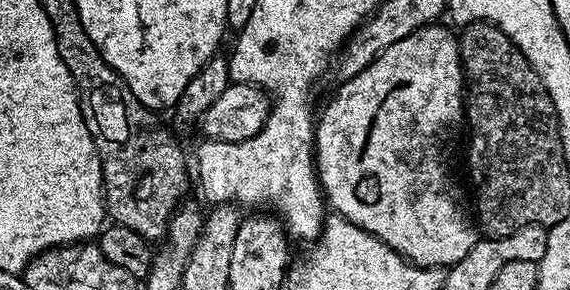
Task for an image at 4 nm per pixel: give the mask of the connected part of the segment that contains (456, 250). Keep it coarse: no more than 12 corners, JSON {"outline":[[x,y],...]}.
{"outline":[[435,23],[316,121],[333,212],[424,269],[480,240],[450,174],[460,41]]}

